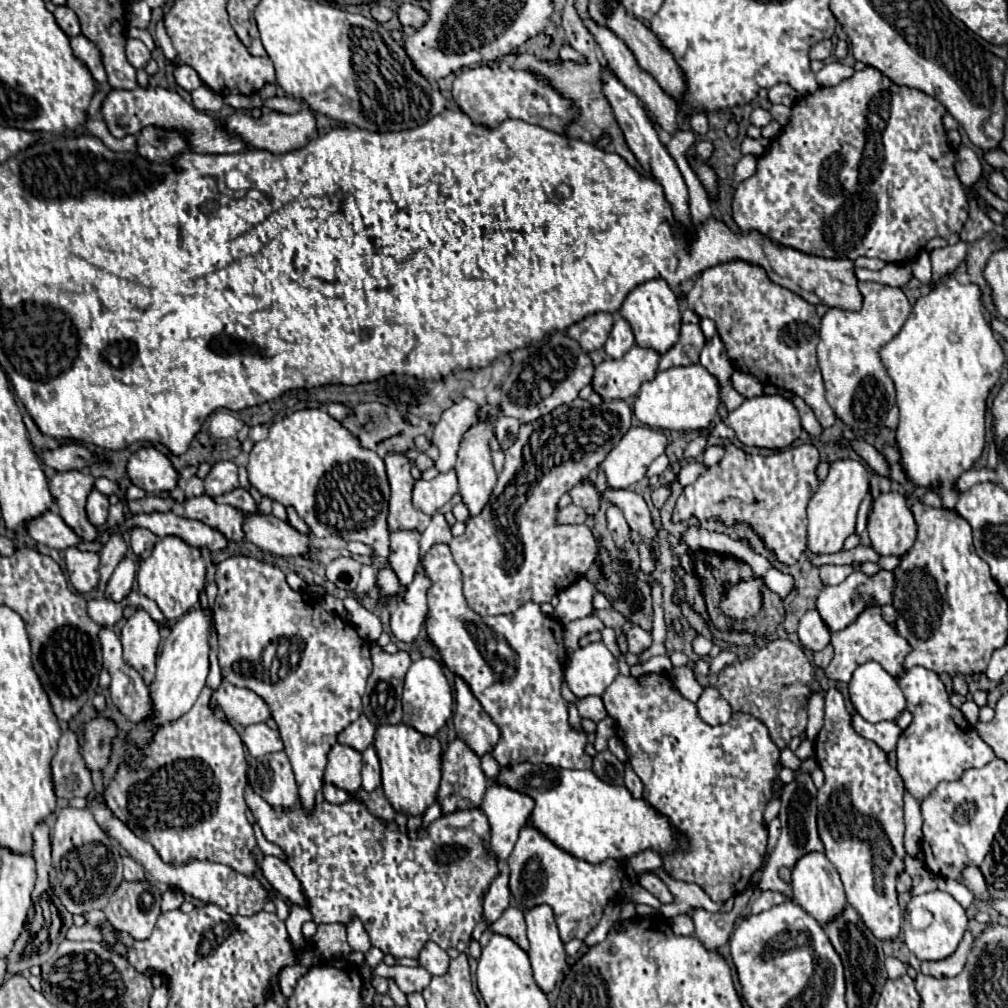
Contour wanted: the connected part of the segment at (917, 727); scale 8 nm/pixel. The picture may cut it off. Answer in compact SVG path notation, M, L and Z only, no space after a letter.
M915 666L903 678L899 686L907 698L907 706L913 712L913 722L903 730L897 742L897 770L905 782L905 788L919 800L923 800L943 780L957 780L969 768L983 768L995 754L987 746L973 726L963 718L961 710L949 704L949 694L933 670Z

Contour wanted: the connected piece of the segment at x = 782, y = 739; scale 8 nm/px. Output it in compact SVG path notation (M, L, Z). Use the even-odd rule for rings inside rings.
M773 640L751 658L727 666L719 672L717 690L737 712L747 712L769 728L771 740L779 748L787 748L793 736L805 732L807 700L813 692L815 670L803 650L791 640Z

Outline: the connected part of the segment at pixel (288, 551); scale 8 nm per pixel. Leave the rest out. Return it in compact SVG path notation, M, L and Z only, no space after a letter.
M249 514L243 524L249 542L279 556L307 556L313 550L311 536L295 530L289 522L265 514Z

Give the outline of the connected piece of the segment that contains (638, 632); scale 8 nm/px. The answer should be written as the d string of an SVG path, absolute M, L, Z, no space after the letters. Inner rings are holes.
M633 626L629 630L627 640L629 640L629 652L633 652L633 654L641 654L641 652L645 652L653 644L651 632L647 632L647 630L639 628L639 626Z

